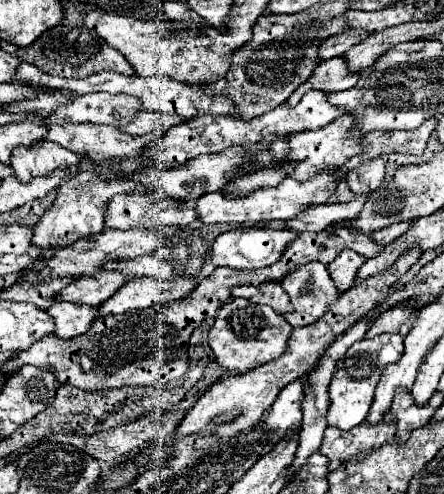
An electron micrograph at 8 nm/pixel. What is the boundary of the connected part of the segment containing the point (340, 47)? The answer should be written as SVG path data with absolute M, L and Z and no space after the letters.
M346 29L342 35L336 35L336 37L330 37L328 41L324 41L318 57L322 57L322 59L340 57L348 49L352 49L354 45L362 43L368 37L370 37L370 31L366 31L366 29Z

